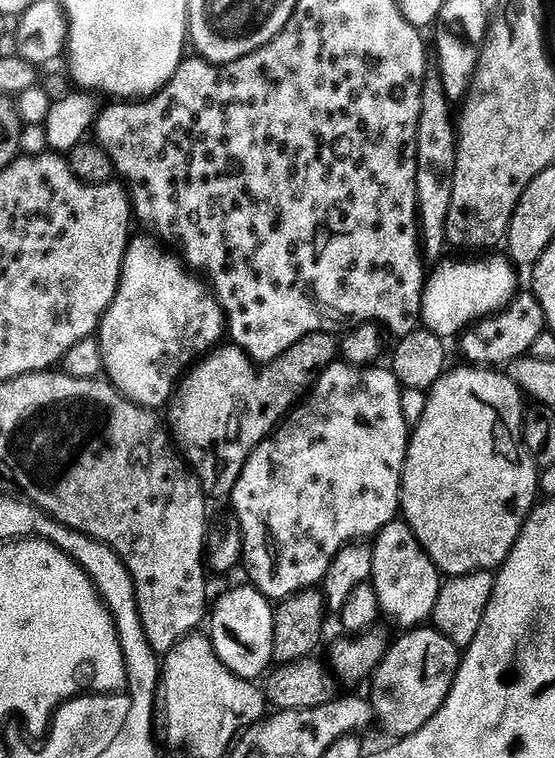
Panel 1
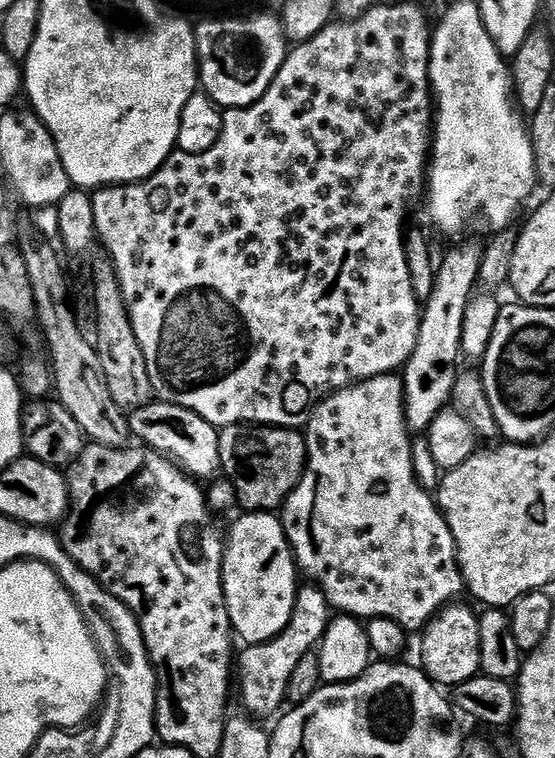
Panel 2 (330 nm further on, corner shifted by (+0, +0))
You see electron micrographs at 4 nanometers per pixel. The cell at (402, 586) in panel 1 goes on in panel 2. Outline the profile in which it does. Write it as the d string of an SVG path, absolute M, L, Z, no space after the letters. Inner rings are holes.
M453 602L441 608L419 633L419 667L429 680L440 686L463 684L469 679L467 676L471 668L480 668L480 621L477 613L472 613L460 603L464 602Z

